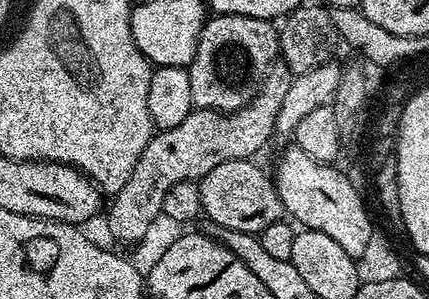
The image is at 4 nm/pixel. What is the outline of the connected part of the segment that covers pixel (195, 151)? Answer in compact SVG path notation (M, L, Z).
M283 61L270 65L264 74L260 90L245 107L237 111L205 111L193 109L174 129L157 130L142 149L142 157L134 164L128 183L115 192L112 204L107 204L108 231L120 243L136 243L152 227L152 222L162 215L162 197L166 189L178 185L178 181L199 181L210 169L222 165L222 161L252 159L263 149L268 138L273 138L278 109L290 90L294 73Z

